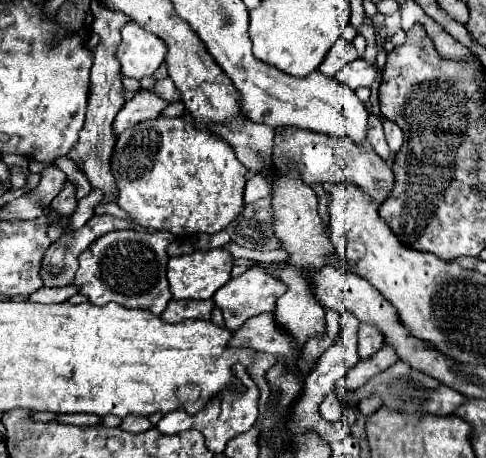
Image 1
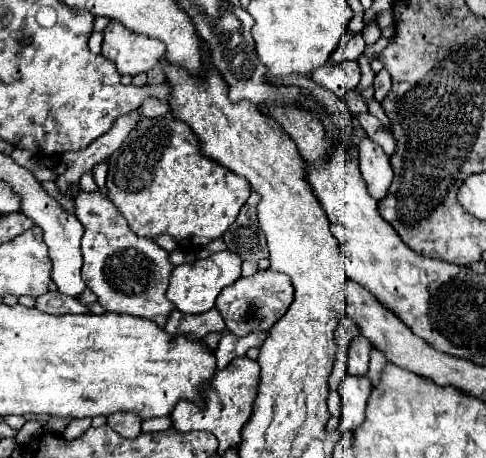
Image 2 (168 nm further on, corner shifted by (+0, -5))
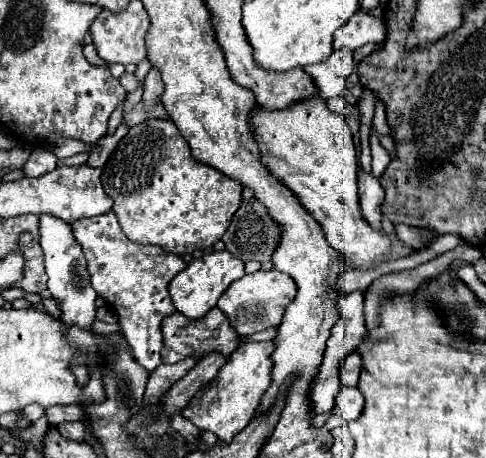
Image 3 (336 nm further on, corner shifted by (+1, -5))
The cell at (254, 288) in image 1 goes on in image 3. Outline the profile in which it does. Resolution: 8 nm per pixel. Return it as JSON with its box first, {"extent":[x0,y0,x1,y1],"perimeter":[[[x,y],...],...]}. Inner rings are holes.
{"extent":[217,270,297,336],"perimeter":[[[259,270],[253,274],[245,274],[241,280],[235,280],[219,298],[217,308],[229,316],[229,322],[233,324],[239,336],[249,336],[259,330],[279,326],[283,312],[293,302],[295,294],[297,286],[293,278],[289,278],[279,270]]]}

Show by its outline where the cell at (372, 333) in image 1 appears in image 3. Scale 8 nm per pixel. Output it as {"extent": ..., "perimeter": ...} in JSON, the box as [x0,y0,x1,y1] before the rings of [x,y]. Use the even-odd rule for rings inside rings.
{"extent":[339,352,361,386],"perimeter":[[[351,352],[347,358],[343,358],[341,368],[339,368],[339,378],[343,386],[357,386],[361,372],[361,358],[357,352]]]}

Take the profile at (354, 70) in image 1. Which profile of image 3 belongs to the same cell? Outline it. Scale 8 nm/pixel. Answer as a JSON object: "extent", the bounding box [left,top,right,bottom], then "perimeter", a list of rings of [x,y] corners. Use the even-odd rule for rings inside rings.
{"extent":[303,48,353,98],"perimeter":[[[339,48],[325,62],[305,66],[303,70],[311,76],[321,98],[339,96],[345,78],[353,72],[353,52],[349,48]]]}

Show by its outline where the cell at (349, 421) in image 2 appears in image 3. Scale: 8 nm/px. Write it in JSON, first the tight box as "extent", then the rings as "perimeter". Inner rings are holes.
{"extent":[325,386,363,430],"perimeter":[[[341,386],[337,392],[335,406],[331,410],[331,418],[325,422],[327,430],[333,430],[337,426],[343,426],[351,420],[357,420],[363,410],[363,396],[357,388],[345,388]]]}

